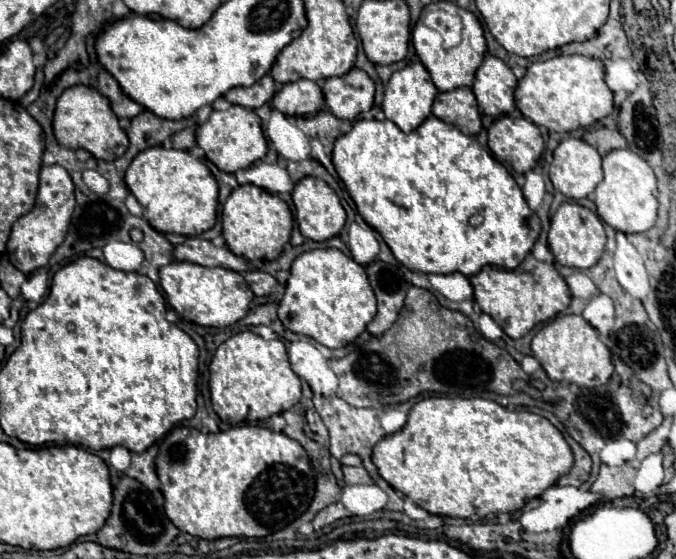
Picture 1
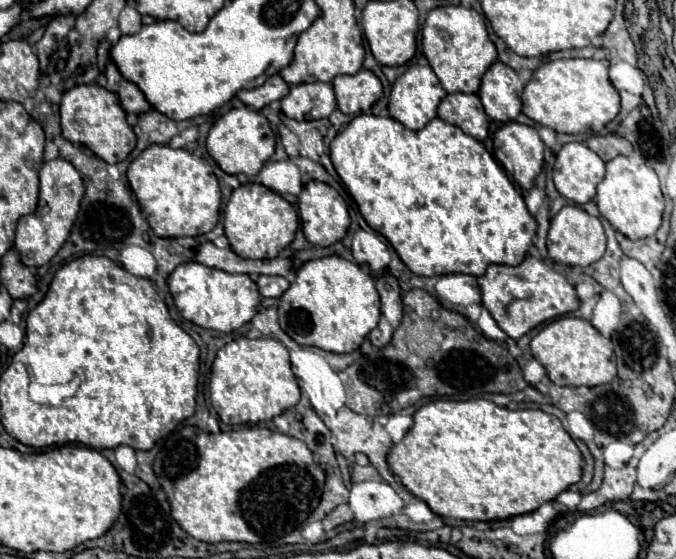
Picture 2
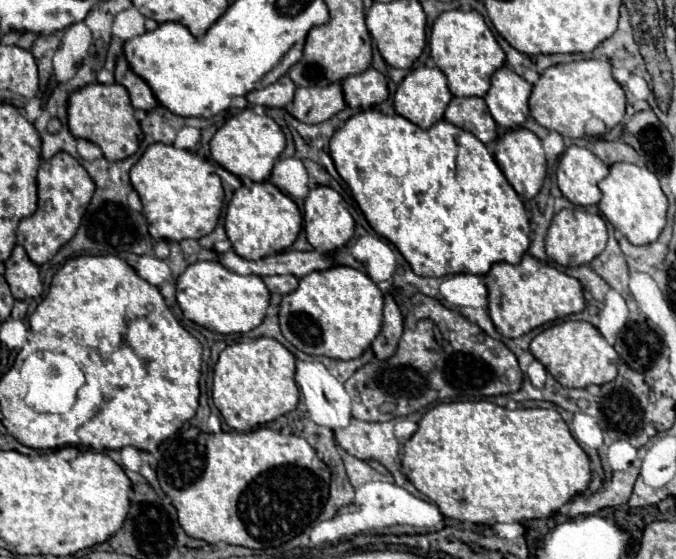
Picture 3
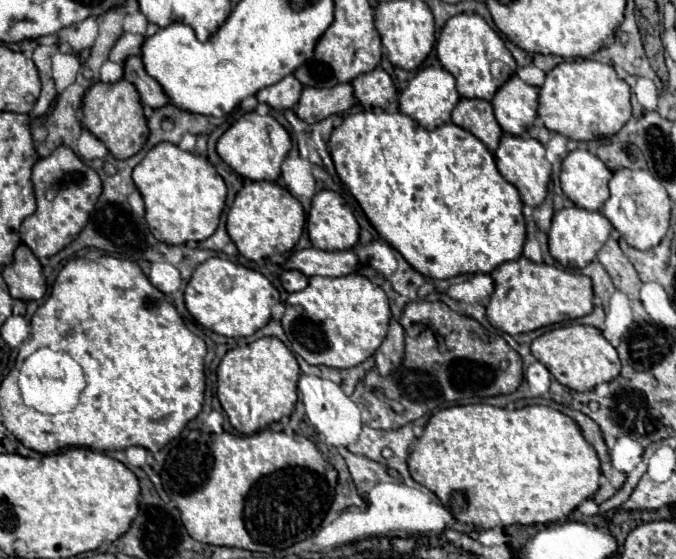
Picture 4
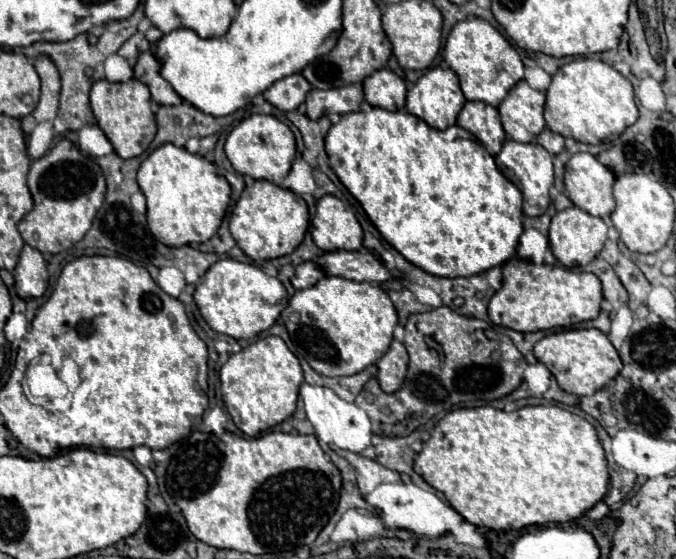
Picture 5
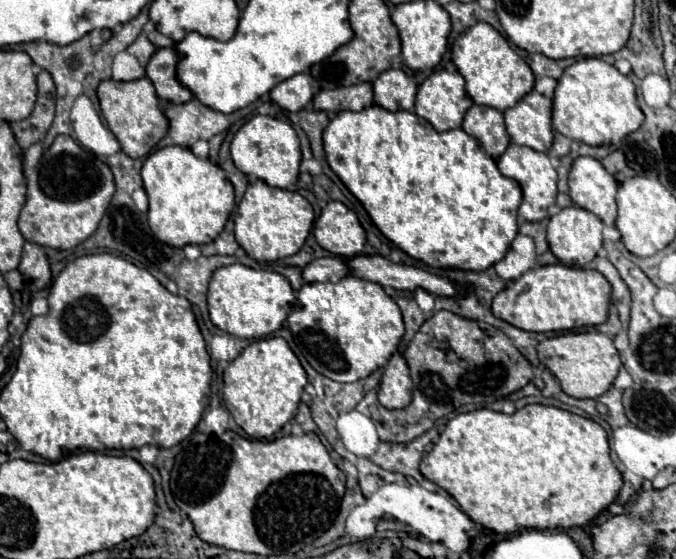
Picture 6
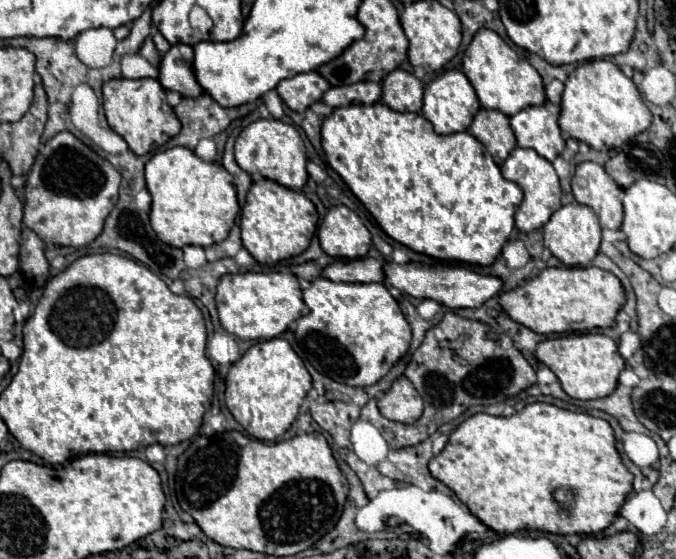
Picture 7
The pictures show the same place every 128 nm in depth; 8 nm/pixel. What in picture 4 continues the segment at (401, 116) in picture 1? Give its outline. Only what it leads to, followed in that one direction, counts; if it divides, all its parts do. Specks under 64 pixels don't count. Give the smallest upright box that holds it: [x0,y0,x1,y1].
[398,68,460,130]

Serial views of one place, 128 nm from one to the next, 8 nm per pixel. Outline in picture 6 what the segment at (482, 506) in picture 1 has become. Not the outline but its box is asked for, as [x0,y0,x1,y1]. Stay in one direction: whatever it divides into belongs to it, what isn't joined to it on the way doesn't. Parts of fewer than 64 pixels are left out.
[420,404,622,534]

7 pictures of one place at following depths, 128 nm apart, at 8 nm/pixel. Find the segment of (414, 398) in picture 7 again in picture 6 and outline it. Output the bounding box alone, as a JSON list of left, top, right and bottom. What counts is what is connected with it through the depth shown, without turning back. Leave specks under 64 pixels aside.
[378,352,412,408]

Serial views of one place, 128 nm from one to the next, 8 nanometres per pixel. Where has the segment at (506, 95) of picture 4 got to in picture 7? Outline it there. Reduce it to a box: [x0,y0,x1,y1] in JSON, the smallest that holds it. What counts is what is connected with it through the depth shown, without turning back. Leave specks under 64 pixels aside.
[510,100,564,160]

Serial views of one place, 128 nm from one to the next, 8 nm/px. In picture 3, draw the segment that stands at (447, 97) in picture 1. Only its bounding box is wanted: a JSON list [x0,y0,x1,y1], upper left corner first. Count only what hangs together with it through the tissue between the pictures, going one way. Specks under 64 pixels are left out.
[444,98,496,144]

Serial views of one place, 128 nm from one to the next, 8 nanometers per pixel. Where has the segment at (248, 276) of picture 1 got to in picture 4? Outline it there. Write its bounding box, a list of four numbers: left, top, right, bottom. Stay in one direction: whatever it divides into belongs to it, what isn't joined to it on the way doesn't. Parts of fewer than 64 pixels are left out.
[280,270,308,292]

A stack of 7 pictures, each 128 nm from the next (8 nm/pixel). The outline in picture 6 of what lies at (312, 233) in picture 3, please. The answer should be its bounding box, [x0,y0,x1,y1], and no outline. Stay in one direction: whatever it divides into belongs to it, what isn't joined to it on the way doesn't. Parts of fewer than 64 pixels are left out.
[314,202,366,258]

